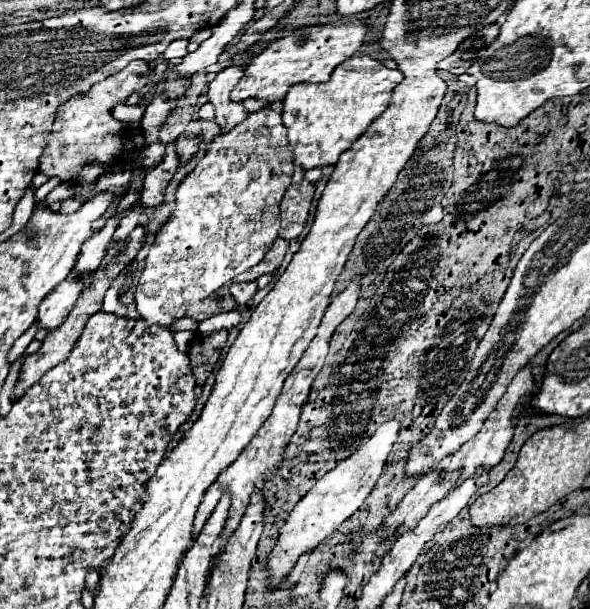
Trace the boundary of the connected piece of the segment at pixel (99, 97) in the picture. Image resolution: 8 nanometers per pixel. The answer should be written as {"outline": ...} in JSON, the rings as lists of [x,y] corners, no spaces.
{"outline":[[[132,61],[122,71],[106,77],[104,81],[92,85],[90,91],[70,97],[56,111],[56,121],[52,135],[40,157],[40,173],[48,177],[60,177],[64,183],[92,185],[104,171],[86,171],[88,167],[110,165],[122,153],[122,141],[126,137],[126,127],[112,119],[112,109],[118,103],[124,103],[128,95],[140,91],[148,83],[148,63]]]}

